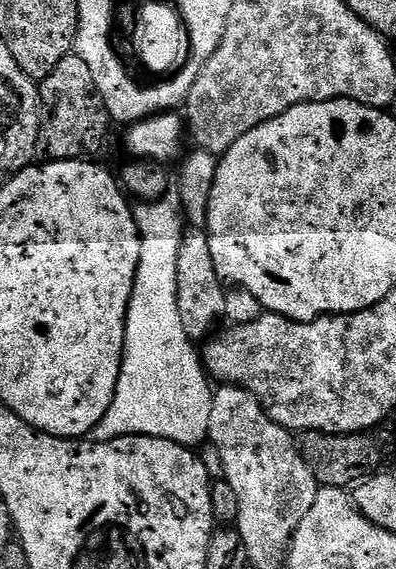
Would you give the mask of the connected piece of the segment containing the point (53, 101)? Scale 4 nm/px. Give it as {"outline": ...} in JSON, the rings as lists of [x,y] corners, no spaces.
{"outline":[[[77,54],[61,58],[53,70],[38,85],[39,90],[39,152],[48,161],[53,160],[81,160],[94,157],[94,152],[103,144],[107,136],[109,117],[107,107],[93,82],[93,74],[89,74],[89,66],[85,66],[83,59]]]}

